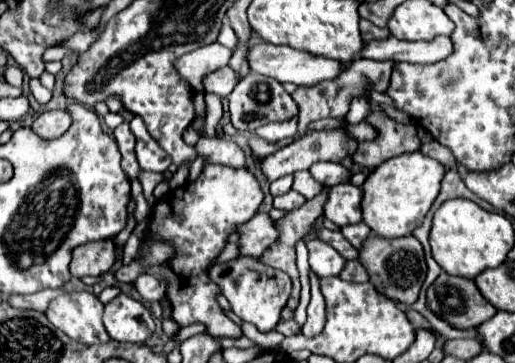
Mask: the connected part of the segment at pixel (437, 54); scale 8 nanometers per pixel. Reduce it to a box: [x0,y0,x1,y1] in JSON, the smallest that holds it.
[361,37,451,63]

